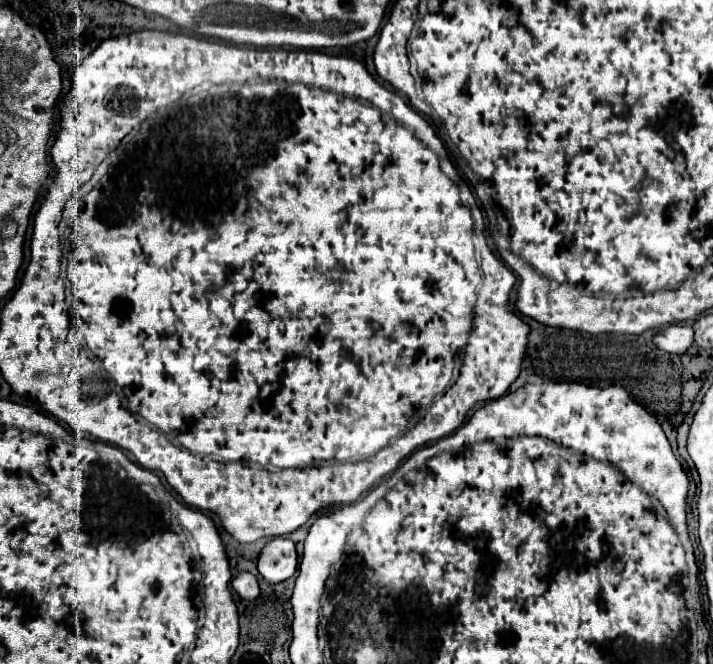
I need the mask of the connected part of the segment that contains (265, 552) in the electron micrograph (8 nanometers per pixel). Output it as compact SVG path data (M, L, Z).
M276 537L262 547L256 569L268 583L280 583L294 575L296 565L298 565L298 555L294 541Z

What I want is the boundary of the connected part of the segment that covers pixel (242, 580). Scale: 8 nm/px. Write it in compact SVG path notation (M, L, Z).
M240 573L238 577L232 579L232 587L234 591L246 599L246 601L254 601L260 595L260 587L258 587L258 579L252 573Z

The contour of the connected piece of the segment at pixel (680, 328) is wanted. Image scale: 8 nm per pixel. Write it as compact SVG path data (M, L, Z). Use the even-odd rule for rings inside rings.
M670 325L654 337L656 347L668 353L686 353L694 345L694 329L692 325Z

